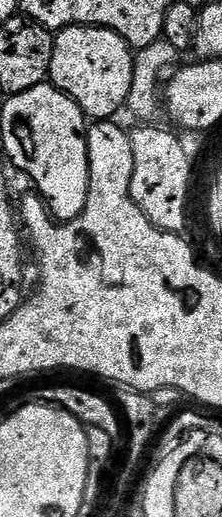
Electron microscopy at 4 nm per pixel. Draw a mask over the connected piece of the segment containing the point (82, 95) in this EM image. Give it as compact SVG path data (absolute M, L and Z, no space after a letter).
M69 25L66 29L57 30L54 39L54 50L52 51L52 63L50 64L50 76L49 80L56 86L61 93L66 93L71 97L82 109L82 112L86 114L90 119L114 119L117 118L118 113L122 108L127 106L129 99L129 92L133 85L133 69L134 58L136 56L135 50L130 48L129 43L120 35L116 35L116 31L111 29L101 29L99 25Z

